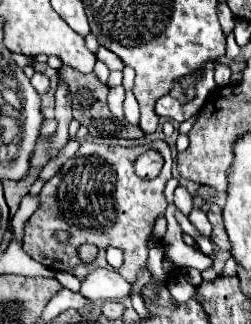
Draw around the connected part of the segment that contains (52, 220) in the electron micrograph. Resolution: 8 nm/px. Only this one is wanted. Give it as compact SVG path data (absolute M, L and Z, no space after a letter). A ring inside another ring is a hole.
M156 140L152 144L134 146L134 148L122 148L122 146L102 146L94 142L82 142L80 156L72 158L64 170L60 170L54 178L50 178L40 196L42 206L26 220L24 224L24 250L30 258L36 262L58 270L68 272L76 276L80 282L88 274L88 266L84 266L78 256L76 248L84 242L98 246L98 268L108 268L106 264L106 248L114 246L124 252L124 266L120 270L120 276L128 282L134 282L142 268L146 268L148 260L148 238L152 234L154 222L158 216L164 216L166 212L166 196L164 186L170 180L170 148L166 142ZM146 150L156 150L164 158L164 166L160 174L154 180L144 180L134 172L134 162L140 154ZM56 232L68 232L70 238L66 244L56 240Z

